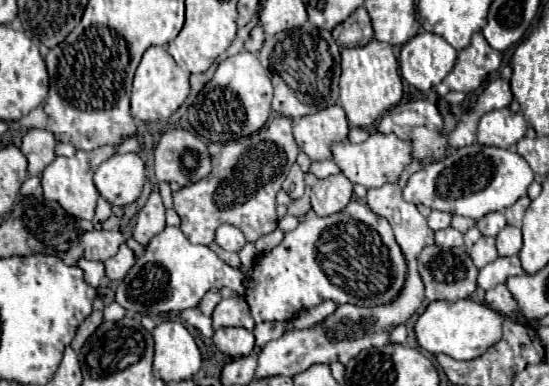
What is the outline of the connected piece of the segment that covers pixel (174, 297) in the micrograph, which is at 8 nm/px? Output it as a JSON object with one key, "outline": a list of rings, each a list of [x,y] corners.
{"outline":[[[167,226],[157,236],[151,238],[147,250],[137,258],[135,266],[115,288],[115,302],[127,310],[127,314],[139,312],[143,308],[149,314],[161,314],[167,310],[187,310],[195,308],[203,294],[211,288],[228,287],[237,295],[245,294],[243,285],[245,274],[239,268],[225,264],[209,246],[191,244],[177,226]]]}

